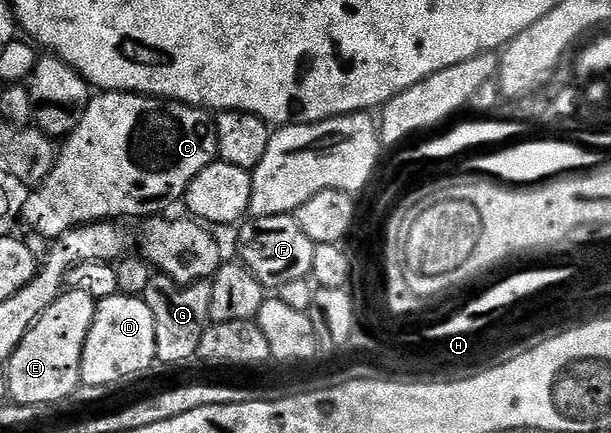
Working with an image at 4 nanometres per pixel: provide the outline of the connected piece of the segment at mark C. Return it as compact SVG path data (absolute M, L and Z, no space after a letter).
M105 91L92 96L82 121L64 140L49 177L34 188L23 203L23 215L39 227L47 241L54 241L84 223L131 217L151 217L186 194L193 177L216 162L219 153L214 114L180 99L139 95L129 91Z

